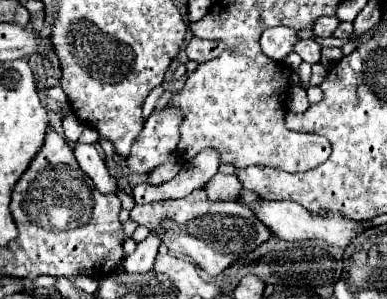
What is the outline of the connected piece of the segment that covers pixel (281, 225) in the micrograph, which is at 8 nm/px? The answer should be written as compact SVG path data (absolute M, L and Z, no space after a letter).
M243 189L239 199L243 205L247 205L257 219L273 231L275 237L283 239L283 241L307 241L307 239L321 239L327 241L329 245L337 245L337 247L347 247L363 229L369 227L367 221L355 221L355 219L347 219L339 213L325 213L325 215L311 215L309 211L305 211L305 207L301 207L295 201L265 201L259 195L255 195L253 191Z

